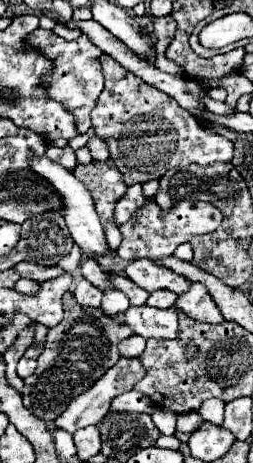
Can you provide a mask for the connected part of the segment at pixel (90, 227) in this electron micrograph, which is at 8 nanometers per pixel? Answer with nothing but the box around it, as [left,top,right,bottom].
[29,155,115,277]

